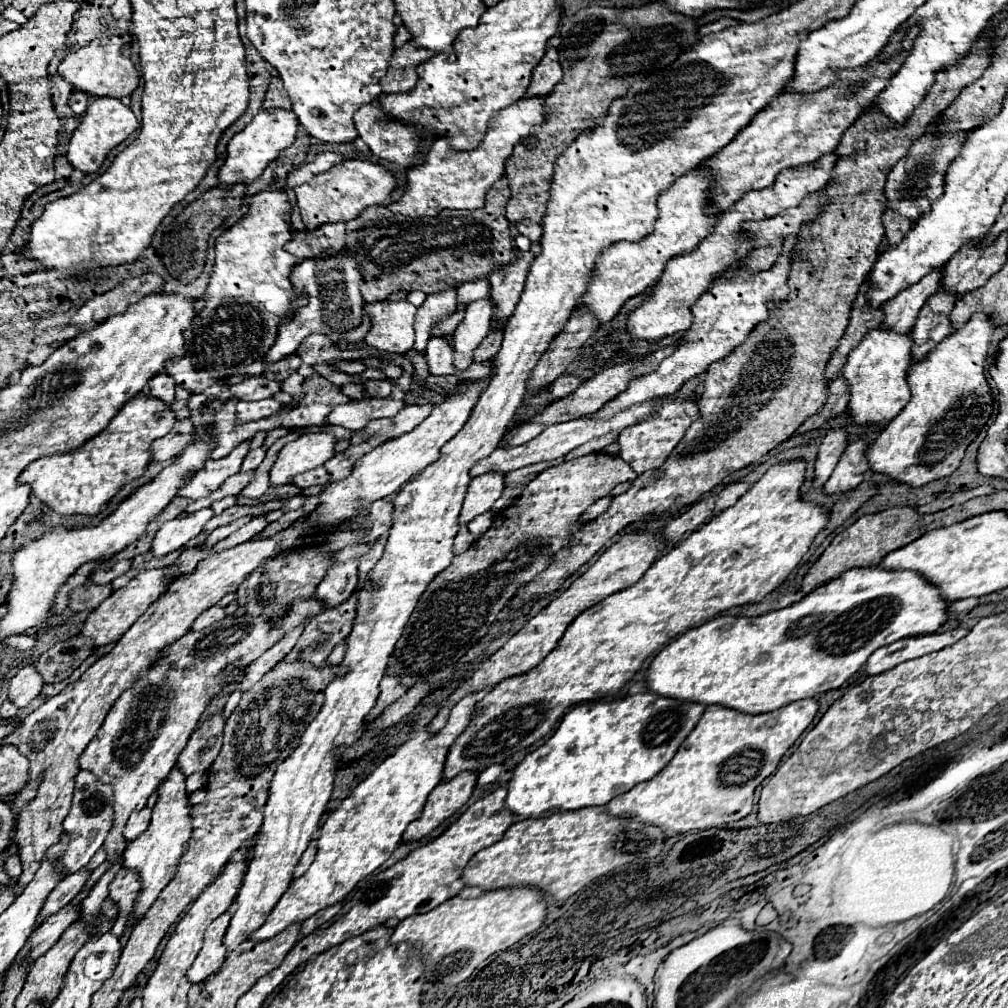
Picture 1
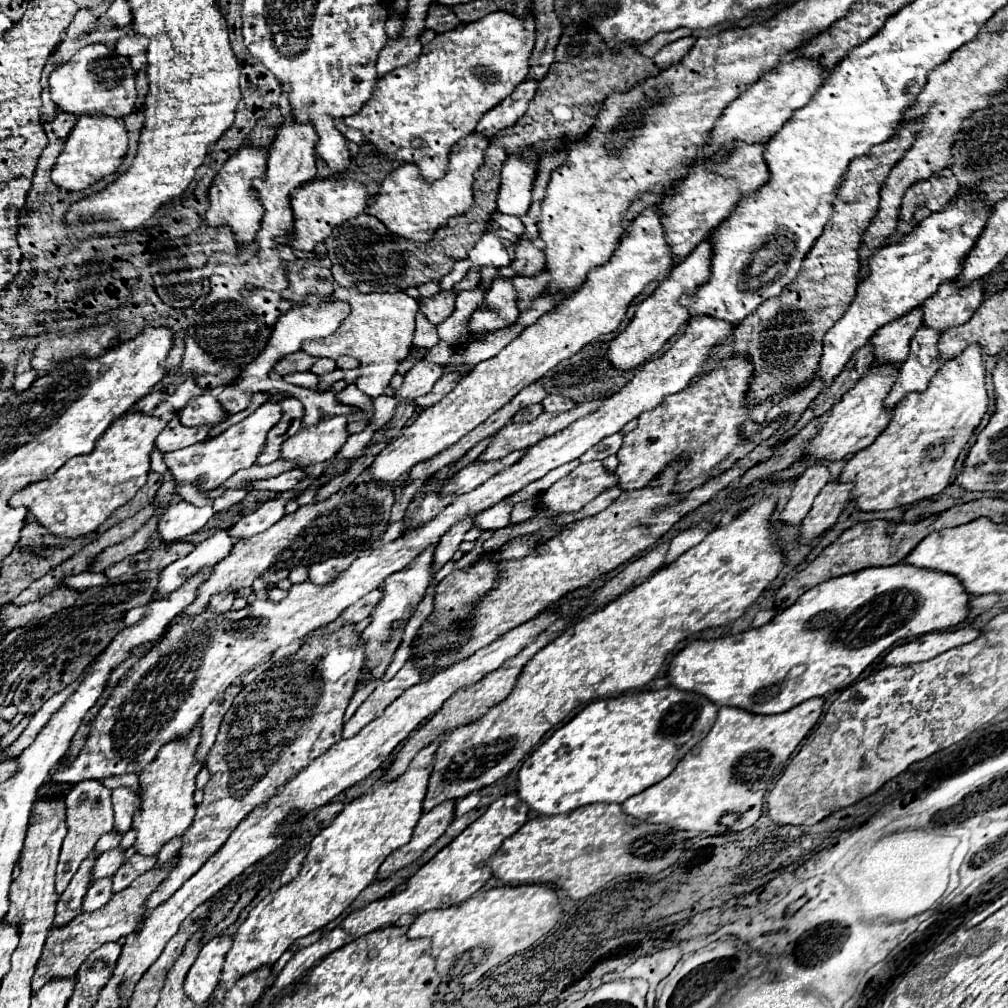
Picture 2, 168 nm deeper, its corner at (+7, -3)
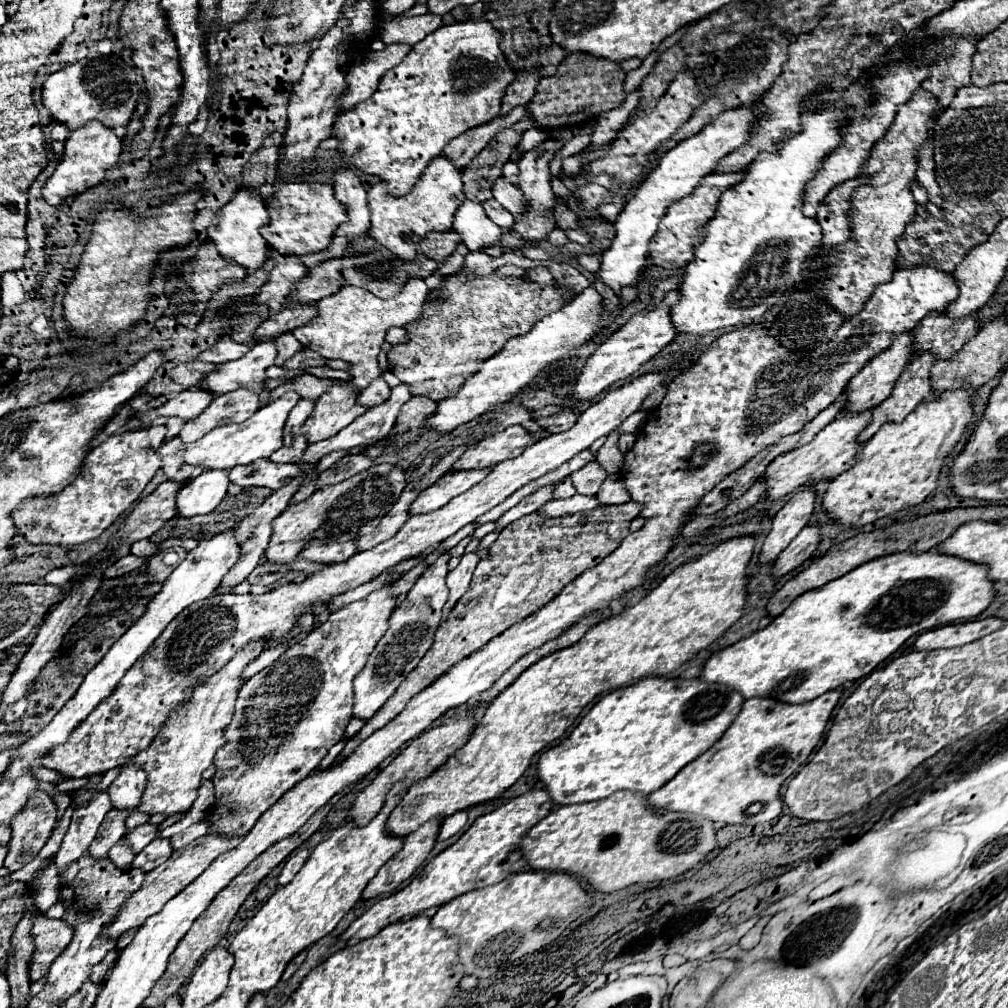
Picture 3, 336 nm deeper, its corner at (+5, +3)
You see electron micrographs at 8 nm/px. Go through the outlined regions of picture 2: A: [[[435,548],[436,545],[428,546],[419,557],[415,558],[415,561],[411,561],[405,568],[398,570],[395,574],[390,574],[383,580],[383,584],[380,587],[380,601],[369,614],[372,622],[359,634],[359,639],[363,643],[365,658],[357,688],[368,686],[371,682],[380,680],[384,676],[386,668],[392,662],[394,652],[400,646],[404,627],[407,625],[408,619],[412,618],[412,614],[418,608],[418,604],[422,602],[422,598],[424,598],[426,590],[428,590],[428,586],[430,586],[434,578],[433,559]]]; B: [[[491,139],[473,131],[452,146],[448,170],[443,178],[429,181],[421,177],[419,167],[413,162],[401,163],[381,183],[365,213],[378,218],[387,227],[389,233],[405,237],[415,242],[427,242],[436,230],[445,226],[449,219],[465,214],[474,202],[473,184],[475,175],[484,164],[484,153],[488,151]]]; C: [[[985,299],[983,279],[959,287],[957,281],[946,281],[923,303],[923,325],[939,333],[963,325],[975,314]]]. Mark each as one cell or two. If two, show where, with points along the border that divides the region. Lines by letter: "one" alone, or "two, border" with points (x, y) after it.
A: one
B: one
C: one

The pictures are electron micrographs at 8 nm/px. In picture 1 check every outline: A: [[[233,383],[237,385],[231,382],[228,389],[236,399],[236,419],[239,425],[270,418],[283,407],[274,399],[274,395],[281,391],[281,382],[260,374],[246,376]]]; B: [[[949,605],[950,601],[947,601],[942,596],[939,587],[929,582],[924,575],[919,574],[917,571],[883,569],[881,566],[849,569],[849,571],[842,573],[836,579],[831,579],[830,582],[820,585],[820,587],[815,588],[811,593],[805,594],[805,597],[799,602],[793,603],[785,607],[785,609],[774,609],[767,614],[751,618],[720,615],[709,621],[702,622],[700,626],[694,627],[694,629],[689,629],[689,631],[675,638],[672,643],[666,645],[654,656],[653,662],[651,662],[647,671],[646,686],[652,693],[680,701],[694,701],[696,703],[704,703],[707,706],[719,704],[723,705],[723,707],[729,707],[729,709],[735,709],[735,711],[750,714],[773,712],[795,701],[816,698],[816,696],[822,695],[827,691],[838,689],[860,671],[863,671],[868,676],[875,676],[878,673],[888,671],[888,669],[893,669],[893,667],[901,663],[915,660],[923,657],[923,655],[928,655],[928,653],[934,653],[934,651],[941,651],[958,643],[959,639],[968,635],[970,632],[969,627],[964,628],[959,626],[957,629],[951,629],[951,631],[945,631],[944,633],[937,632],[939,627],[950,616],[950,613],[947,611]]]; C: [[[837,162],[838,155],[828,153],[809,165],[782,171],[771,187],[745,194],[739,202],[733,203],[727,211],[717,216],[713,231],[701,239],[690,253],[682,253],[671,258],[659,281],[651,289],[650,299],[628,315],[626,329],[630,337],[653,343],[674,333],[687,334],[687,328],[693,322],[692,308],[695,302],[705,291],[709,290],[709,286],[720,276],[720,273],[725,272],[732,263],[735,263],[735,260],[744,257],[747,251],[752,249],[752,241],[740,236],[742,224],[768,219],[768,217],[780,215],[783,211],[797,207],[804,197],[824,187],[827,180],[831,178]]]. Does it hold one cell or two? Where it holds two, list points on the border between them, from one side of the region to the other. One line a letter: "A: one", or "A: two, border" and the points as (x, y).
A: two, border (273, 398), (268, 396), (259, 400), (236, 399)
B: two, border (936, 632), (907, 636), (880, 646), (866, 660), (862, 668), (863, 670)
C: one

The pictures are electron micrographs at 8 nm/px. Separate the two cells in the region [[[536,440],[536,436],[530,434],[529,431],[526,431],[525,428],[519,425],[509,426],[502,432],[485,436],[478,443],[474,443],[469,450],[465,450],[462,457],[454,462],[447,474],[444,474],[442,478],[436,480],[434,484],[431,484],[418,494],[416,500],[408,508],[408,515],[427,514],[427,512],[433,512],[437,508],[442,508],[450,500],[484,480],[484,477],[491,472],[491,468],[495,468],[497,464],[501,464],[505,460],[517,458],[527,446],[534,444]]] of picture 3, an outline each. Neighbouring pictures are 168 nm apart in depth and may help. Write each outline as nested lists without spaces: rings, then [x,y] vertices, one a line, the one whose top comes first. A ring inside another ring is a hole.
[[[519,425],[509,426],[502,432],[485,436],[465,450],[451,466],[450,471],[482,470],[495,468],[497,464],[517,458],[527,446],[534,444],[536,436]]]
[[[491,469],[449,471],[418,494],[416,500],[408,508],[408,515],[427,514],[427,512],[442,508],[450,500],[484,480],[489,472]]]

